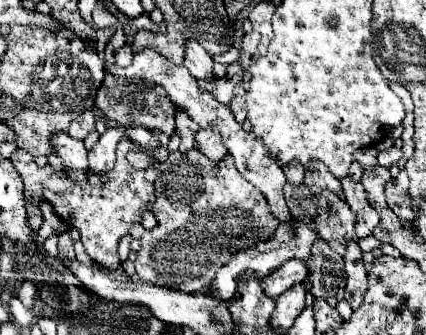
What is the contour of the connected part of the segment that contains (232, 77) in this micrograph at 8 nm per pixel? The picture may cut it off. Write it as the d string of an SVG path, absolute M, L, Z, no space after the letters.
M230 63L230 75L228 77L218 77L214 81L205 81L199 79L198 85L201 90L212 93L218 101L222 101L224 105L230 105L232 97L234 97L234 85L242 83L242 67L238 67L234 71L234 63Z

